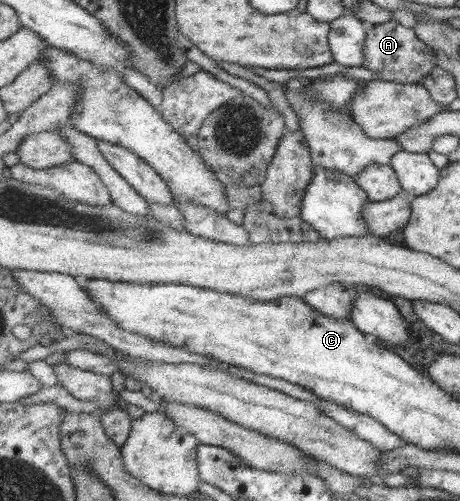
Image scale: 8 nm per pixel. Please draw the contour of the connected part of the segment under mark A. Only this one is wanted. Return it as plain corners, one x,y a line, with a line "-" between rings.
393,19
384,24
368,26
365,42
364,68
373,70
377,80
396,81
402,84
423,84
425,78
437,67
435,52
417,38
415,31

